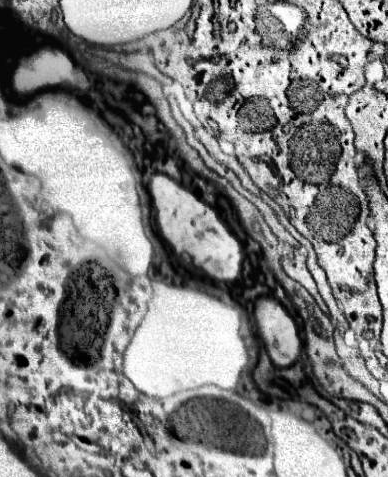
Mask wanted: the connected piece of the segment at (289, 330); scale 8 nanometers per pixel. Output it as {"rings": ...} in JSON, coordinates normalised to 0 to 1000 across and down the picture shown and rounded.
{"rings":[[[673,621],[657,629],[652,646],[662,700],[714,771],[740,771],[765,759],[776,709],[760,671],[724,642],[719,629],[698,621]]]}

